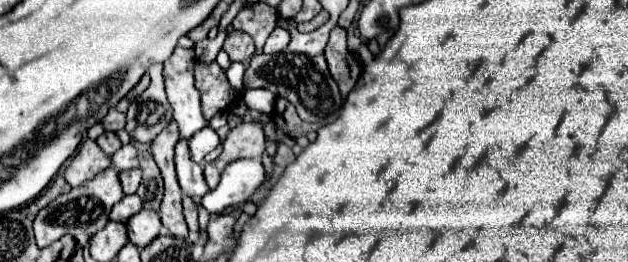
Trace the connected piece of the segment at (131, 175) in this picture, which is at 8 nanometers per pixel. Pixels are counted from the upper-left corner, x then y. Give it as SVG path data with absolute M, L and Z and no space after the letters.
M128 169L128 171L120 171L120 181L122 181L122 189L126 195L136 193L138 185L142 179L142 171L140 169Z

